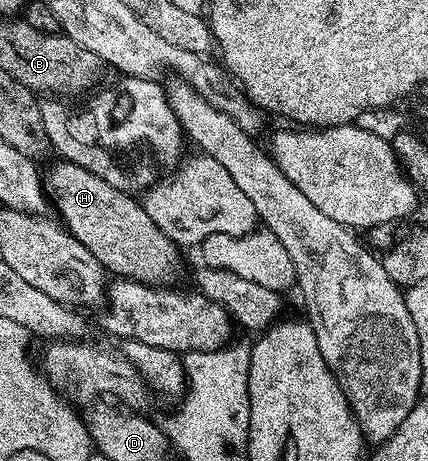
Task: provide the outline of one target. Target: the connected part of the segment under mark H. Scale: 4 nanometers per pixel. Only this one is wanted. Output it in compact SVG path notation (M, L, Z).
M55 160L48 170L42 171L41 177L46 201L55 205L54 213L61 219L62 225L73 237L81 240L89 252L93 252L108 275L144 282L150 286L170 287L174 283L171 281L179 274L180 247L171 242L169 236L157 228L157 224L153 224L149 212L145 212L142 201L136 195L126 194L121 188L113 188L113 184L105 184L101 176L93 176L93 172L81 168L81 164L62 160Z

